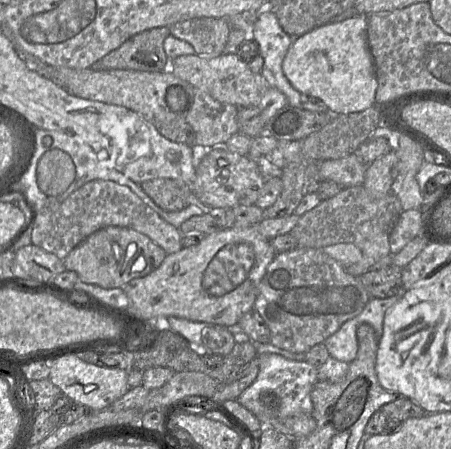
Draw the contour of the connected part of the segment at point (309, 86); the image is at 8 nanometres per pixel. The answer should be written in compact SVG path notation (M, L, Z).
M367 16L325 24L294 38L282 63L290 84L302 95L322 100L334 113L360 112L376 104L376 69L367 39Z

